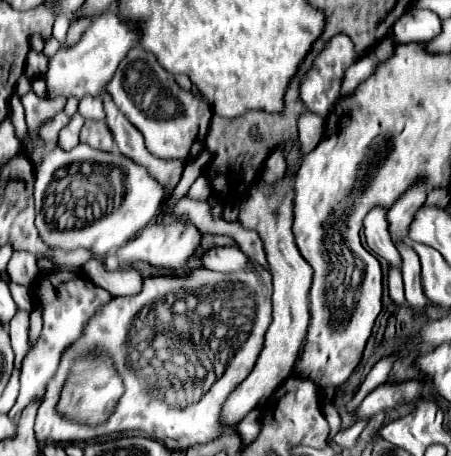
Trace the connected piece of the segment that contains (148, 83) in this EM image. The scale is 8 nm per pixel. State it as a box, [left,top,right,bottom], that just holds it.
[105,46,213,162]

